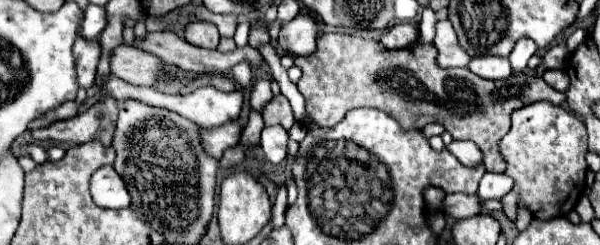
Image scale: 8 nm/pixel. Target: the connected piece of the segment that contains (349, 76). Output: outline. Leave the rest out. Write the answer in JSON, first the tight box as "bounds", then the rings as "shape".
{"bounds":[296,33,566,173],"shape":[[[326,33],[318,37],[318,47],[312,55],[296,57],[296,67],[302,69],[302,77],[296,85],[306,99],[306,117],[312,123],[318,127],[332,127],[356,107],[382,109],[404,129],[422,129],[428,123],[442,123],[454,139],[470,139],[480,147],[486,171],[502,173],[506,163],[500,155],[500,139],[508,133],[512,111],[536,101],[550,101],[556,105],[566,101],[566,95],[550,87],[542,77],[520,73],[504,81],[488,81],[474,75],[470,69],[442,69],[436,63],[436,47],[420,41],[394,51],[378,51],[376,47],[378,43],[362,37]]]}

